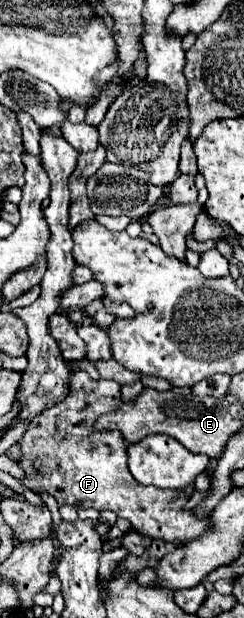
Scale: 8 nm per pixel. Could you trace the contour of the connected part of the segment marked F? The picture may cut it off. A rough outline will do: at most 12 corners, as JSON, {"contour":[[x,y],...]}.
{"contour":[[72,371],[18,441],[22,485],[190,543],[212,525],[182,489],[140,485],[120,385]]}

